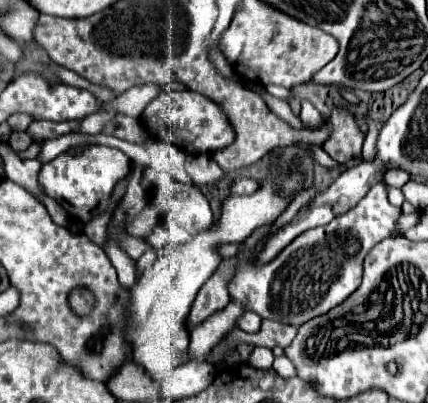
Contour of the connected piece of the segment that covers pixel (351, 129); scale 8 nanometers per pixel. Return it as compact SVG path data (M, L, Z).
M334 107L330 113L332 135L322 143L322 149L336 161L346 163L362 153L364 133L356 121L356 113L346 107Z

